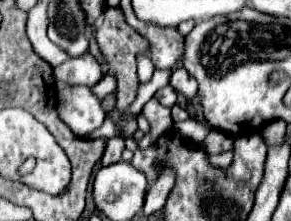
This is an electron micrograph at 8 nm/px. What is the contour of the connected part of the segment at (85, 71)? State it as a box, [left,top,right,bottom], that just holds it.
[53,52,103,86]

